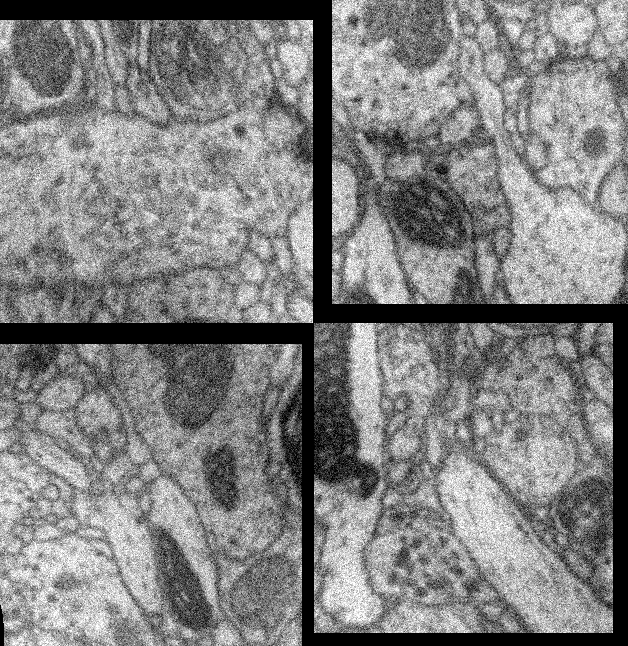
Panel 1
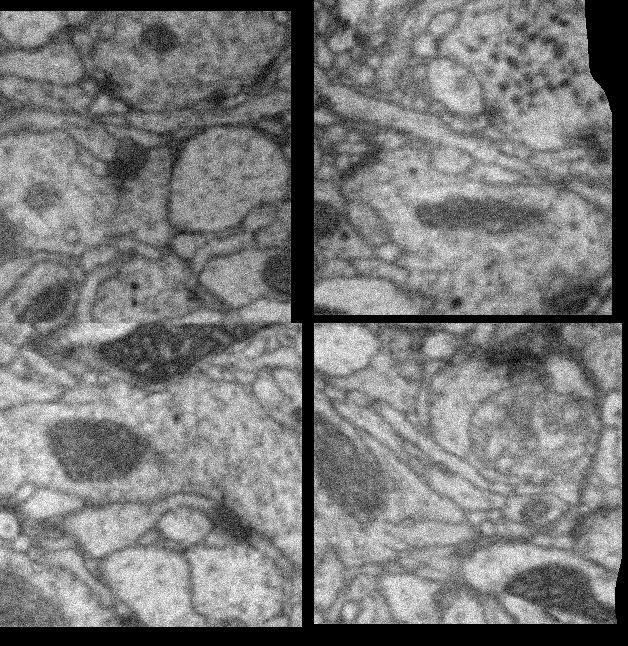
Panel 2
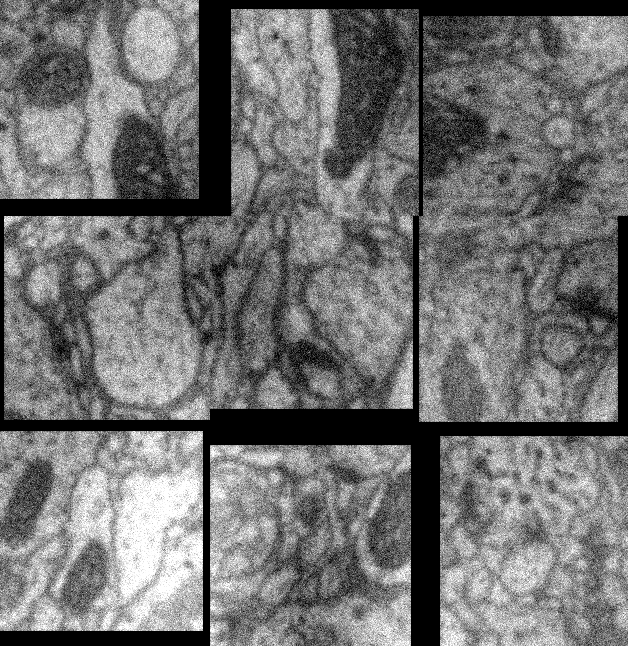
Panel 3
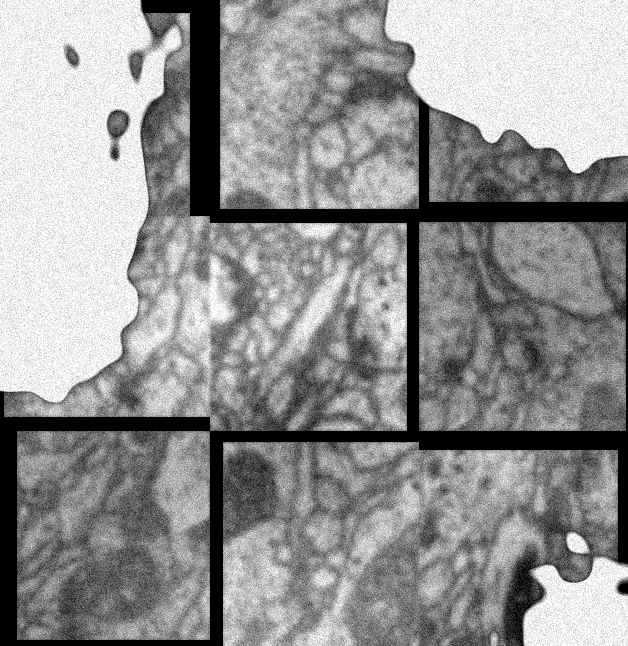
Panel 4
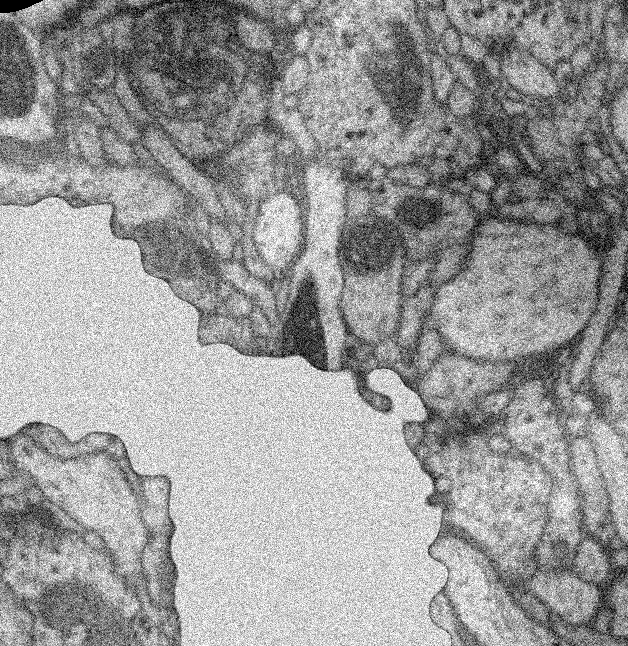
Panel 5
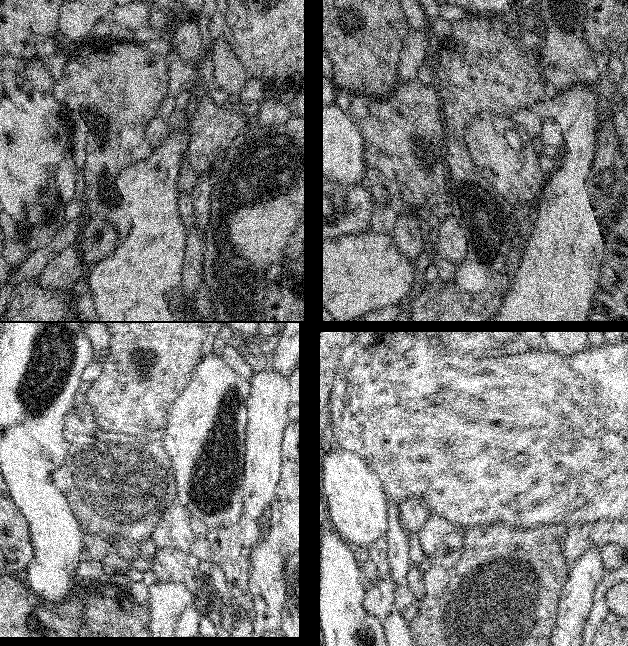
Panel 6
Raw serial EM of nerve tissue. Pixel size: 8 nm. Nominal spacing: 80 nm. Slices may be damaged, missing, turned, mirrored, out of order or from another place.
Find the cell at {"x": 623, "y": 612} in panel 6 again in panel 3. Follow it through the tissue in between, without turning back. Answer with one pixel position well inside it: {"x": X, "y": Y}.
{"x": 562, "y": 346}

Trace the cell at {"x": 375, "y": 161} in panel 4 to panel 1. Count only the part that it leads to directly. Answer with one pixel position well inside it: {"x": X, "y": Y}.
{"x": 114, "y": 512}

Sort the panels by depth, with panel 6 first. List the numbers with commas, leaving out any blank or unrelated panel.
6, 1, 3, 5, 2, 4

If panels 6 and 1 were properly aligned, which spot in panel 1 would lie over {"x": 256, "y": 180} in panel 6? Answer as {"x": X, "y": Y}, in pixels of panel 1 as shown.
{"x": 434, "y": 227}

